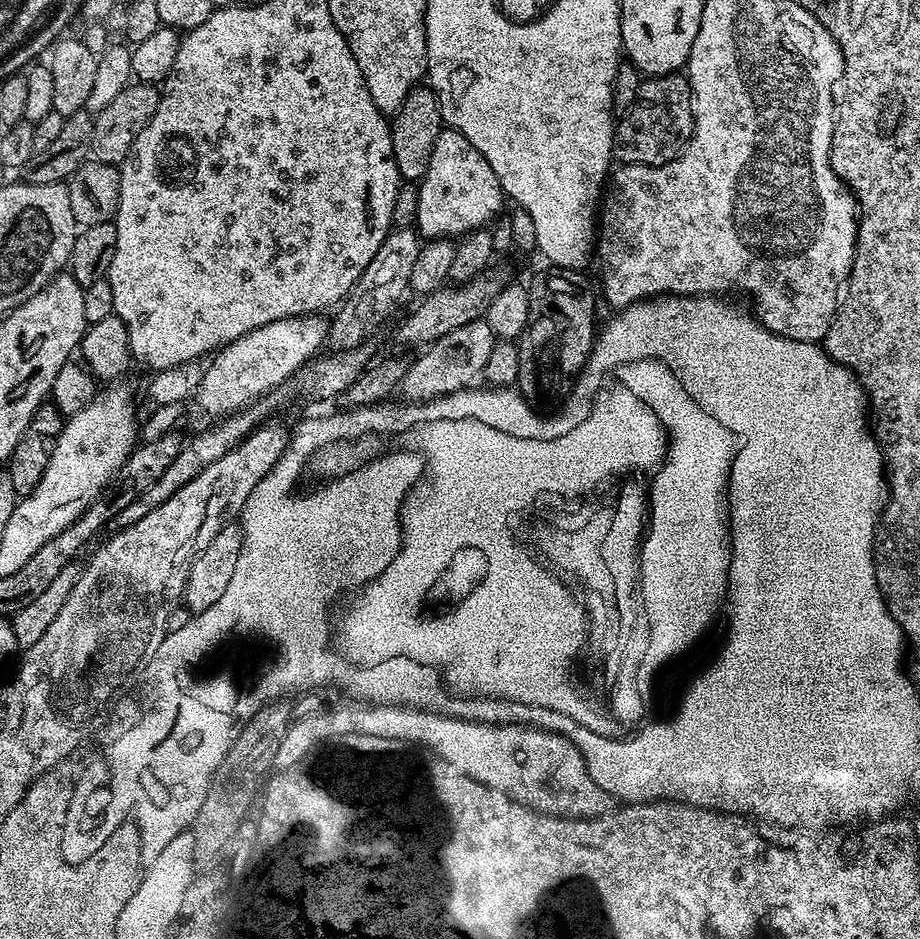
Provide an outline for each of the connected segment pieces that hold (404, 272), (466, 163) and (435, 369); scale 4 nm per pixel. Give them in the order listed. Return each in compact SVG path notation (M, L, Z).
M396 228L389 231L388 237L378 246L378 254L370 258L370 266L362 270L362 278L344 297L338 311L331 317L327 343L336 350L357 348L365 343L364 339L391 314L396 303L409 291L410 273L418 258L422 240L412 228Z
M445 127L438 134L434 143L434 154L430 154L430 166L418 187L420 193L414 228L425 241L459 238L478 228L488 228L505 211L503 208L506 197L500 189L494 170L490 170L490 162L486 162L486 158L482 158L482 154L478 154L478 150L474 150L474 146L466 142L466 138L462 138L462 134L449 127Z
M485 319L466 322L466 326L458 326L458 330L450 330L450 334L446 334L435 344L427 345L417 355L421 356L409 363L408 373L402 378L398 392L404 395L401 397L405 401L423 402L473 387L479 381L476 379L483 374L484 367L491 362L496 345L496 334Z

